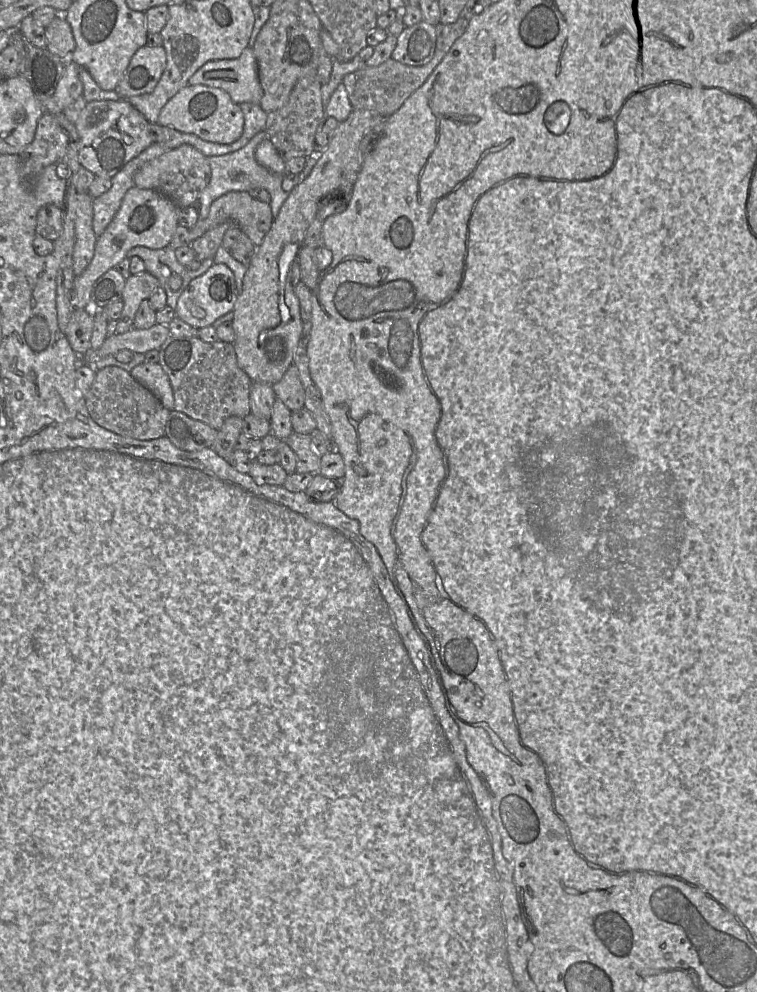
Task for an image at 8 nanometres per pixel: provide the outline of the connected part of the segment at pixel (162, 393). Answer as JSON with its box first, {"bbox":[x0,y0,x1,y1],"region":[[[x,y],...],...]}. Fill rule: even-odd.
{"bbox":[130,361,174,410],"region":[[[144,361],[135,366],[130,374],[136,381],[151,391],[166,409],[173,410],[174,395],[172,386],[159,363]]]}

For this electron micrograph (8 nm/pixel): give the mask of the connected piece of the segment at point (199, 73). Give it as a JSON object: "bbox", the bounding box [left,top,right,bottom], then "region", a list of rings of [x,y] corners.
{"bbox":[188,46,263,104],"region":[[[248,46],[236,59],[208,61],[189,78],[188,85],[220,88],[237,104],[260,104],[263,97],[257,61]]]}

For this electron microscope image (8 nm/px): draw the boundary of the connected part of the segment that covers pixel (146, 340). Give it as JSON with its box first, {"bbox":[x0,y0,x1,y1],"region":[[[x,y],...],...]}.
{"bbox":[95,323,170,357],"region":[[[156,323],[147,329],[132,328],[123,334],[107,337],[101,347],[95,351],[96,357],[113,356],[124,349],[143,354],[152,349],[159,350],[169,335],[170,330],[164,324]]]}

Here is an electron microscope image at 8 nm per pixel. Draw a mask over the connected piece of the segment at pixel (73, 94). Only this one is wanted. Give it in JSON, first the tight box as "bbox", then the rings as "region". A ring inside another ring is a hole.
{"bbox":[45,60,83,114],"region":[[[65,60],[64,73],[59,80],[53,97],[47,101],[45,111],[51,114],[64,109],[83,93],[83,84],[79,78],[81,67],[71,60]]]}

